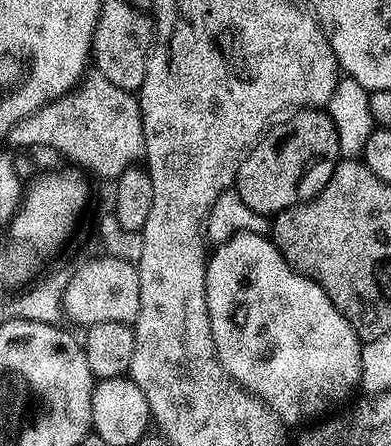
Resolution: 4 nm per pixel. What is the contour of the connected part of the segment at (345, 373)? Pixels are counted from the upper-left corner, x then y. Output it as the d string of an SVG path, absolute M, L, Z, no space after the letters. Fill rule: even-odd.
M237 232L230 240L221 241L218 248L209 253L206 262L206 301L208 302L208 322L212 326L212 342L216 346L218 361L222 371L238 383L246 391L251 392L255 398L262 400L278 415L279 420L287 426L293 424L305 425L307 422L317 421L327 414L333 413L337 404L342 404L353 394L362 382L362 344L354 327L332 306L328 294L316 282L312 282L307 276L302 276L292 265L280 254L280 250L274 244L273 239L266 236L258 236L255 232Z

